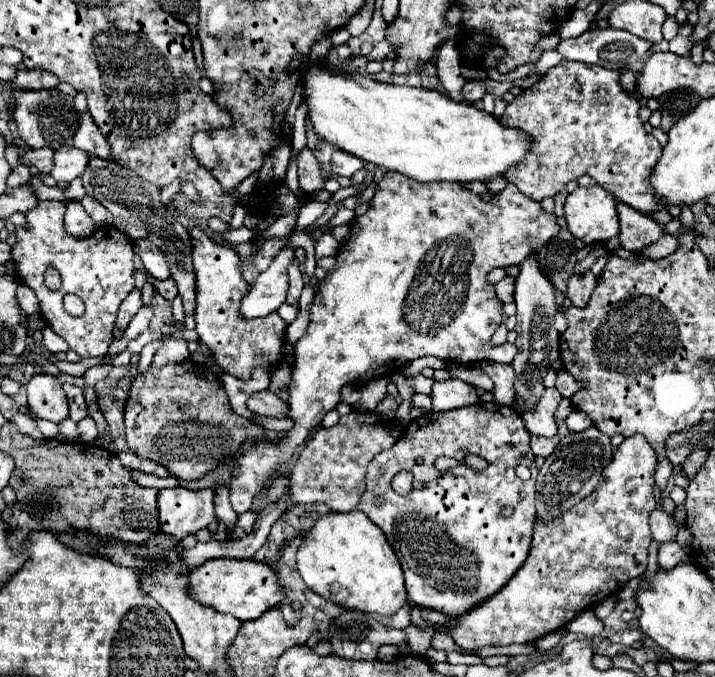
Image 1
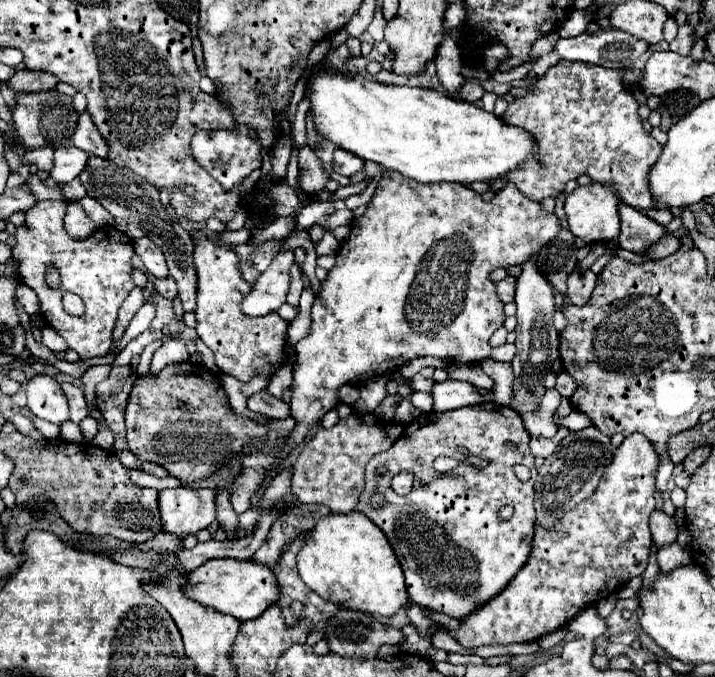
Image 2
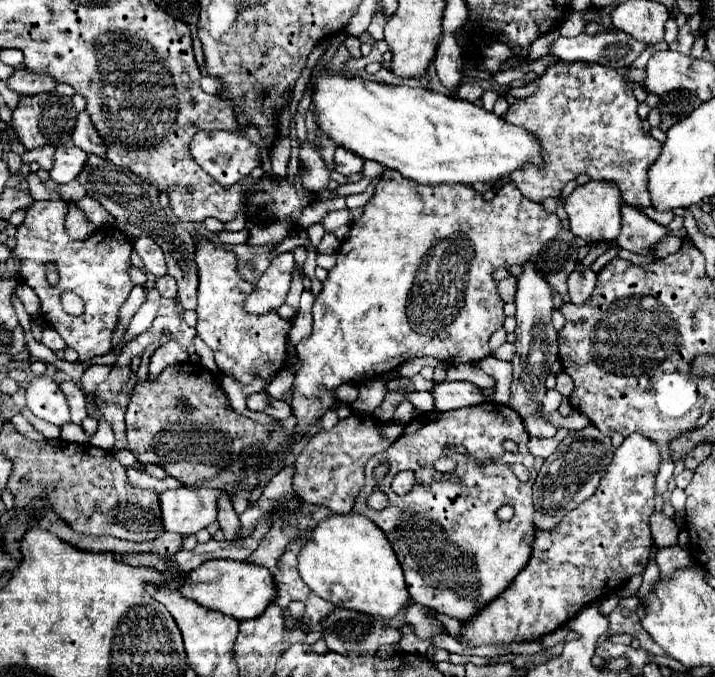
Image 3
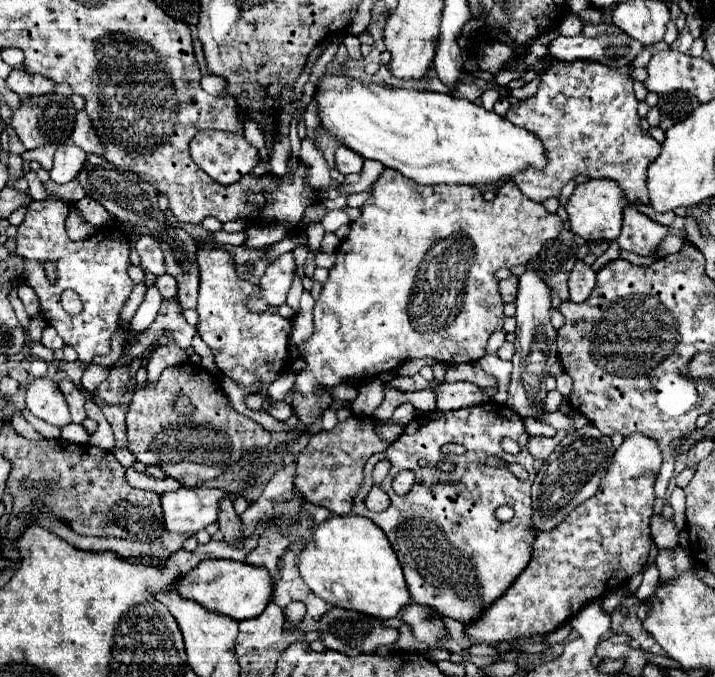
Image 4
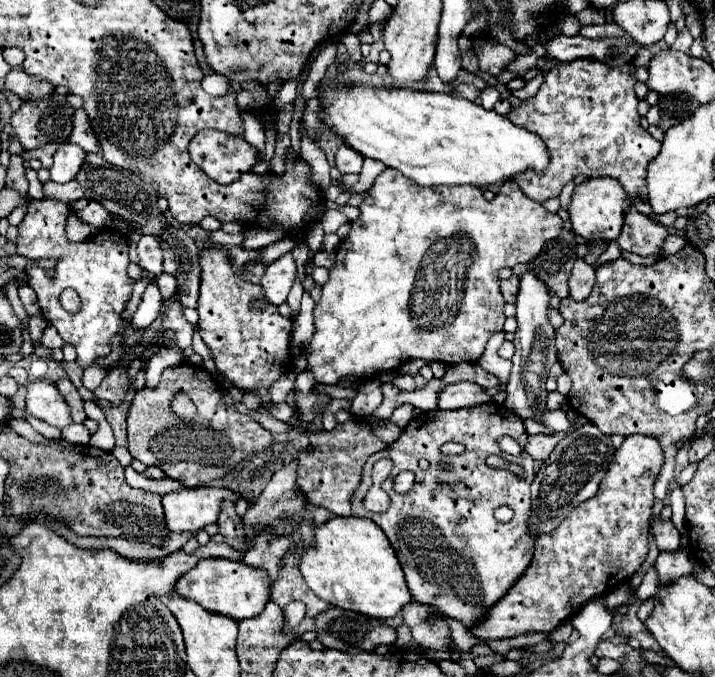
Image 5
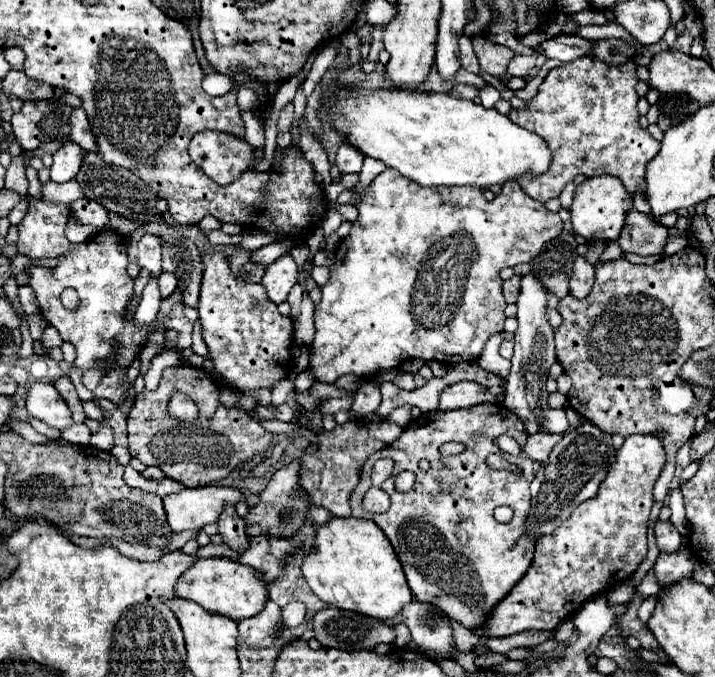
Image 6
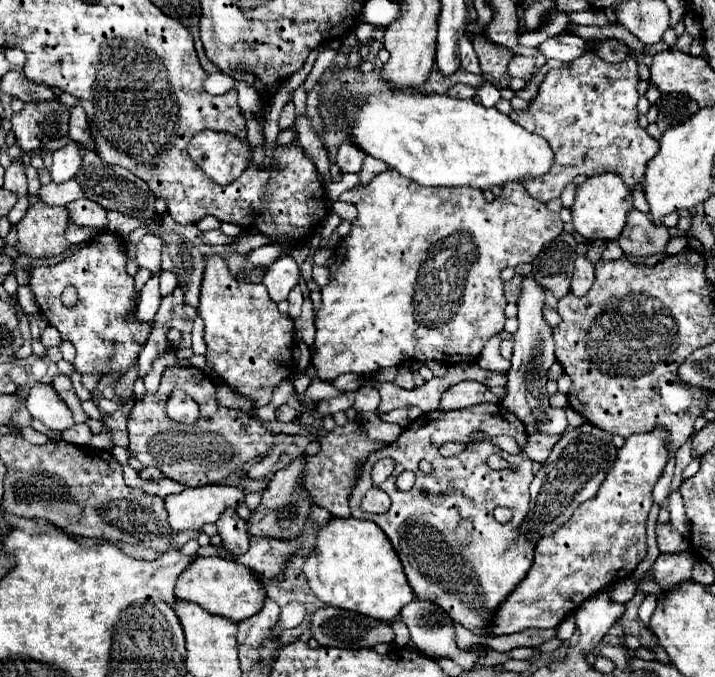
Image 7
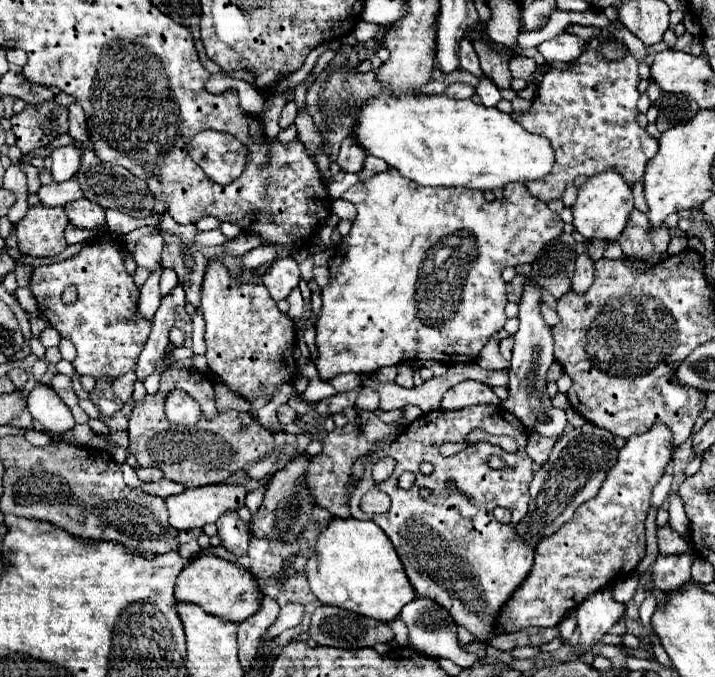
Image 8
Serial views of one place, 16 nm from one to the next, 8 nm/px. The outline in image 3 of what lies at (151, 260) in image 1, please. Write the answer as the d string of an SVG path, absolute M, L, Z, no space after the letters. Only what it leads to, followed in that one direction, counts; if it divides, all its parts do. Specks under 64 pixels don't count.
M150 236L138 238L134 242L134 250L140 254L140 258L144 262L144 270L148 274L152 274L156 278L168 274L168 268L166 268L166 262L164 262L164 254L162 254L160 246L156 246Z

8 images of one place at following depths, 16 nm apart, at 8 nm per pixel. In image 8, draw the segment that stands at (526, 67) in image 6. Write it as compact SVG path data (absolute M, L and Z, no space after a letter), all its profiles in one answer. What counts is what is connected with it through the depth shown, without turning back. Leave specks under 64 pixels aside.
M516 56L510 60L510 74L514 78L522 78L522 80L530 80L532 74L536 70L536 62L534 58L526 58L526 56Z

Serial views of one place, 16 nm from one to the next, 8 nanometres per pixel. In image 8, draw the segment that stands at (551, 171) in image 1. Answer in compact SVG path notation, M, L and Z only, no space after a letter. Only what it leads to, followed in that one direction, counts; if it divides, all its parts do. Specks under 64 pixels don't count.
M592 38L584 54L568 70L546 72L530 110L510 114L528 132L548 138L556 154L552 172L544 180L526 184L528 192L542 202L560 198L566 186L580 174L596 176L606 170L618 170L626 184L634 186L644 180L646 162L658 152L658 140L650 138L636 122L636 102L640 98L636 90L640 82L636 58L626 54L620 62L606 62L598 52L602 42L600 38Z

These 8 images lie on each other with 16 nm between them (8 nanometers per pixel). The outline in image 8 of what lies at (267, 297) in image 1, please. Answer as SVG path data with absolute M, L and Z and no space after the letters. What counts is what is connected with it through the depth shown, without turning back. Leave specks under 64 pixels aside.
M282 258L276 260L270 270L264 274L262 284L268 288L274 302L284 300L292 288L296 288L300 282L300 268L294 258Z

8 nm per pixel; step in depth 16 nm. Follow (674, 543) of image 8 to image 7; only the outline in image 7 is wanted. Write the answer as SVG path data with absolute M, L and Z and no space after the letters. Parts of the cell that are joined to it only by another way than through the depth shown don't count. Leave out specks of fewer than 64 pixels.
M670 522L666 524L656 524L656 540L658 540L658 548L660 552L682 552L688 550L688 544L684 542L684 538L672 528Z

